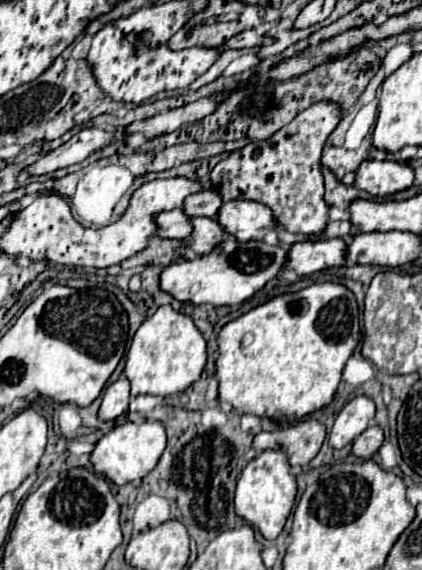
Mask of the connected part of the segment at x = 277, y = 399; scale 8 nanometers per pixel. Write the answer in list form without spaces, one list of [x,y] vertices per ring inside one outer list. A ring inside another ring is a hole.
[[[329,281],[313,283],[301,291],[277,295],[267,303],[257,305],[241,317],[229,321],[219,331],[219,359],[215,363],[219,403],[231,405],[241,415],[251,413],[259,417],[273,417],[275,421],[297,421],[331,403],[341,381],[341,371],[359,339],[361,331],[357,301],[345,285]]]

